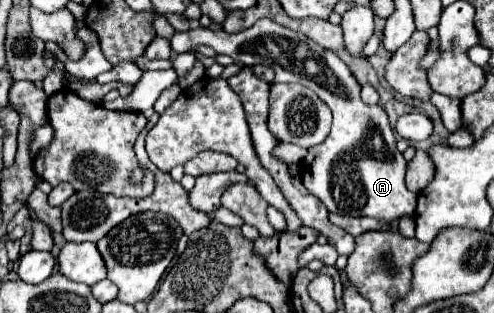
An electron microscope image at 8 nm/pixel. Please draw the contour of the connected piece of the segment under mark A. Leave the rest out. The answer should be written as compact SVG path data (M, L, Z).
M267 18L257 20L257 24L253 24L249 30L243 30L239 34L227 34L225 30L211 30L211 28L195 28L195 30L187 30L187 32L175 32L171 38L171 46L173 46L175 54L189 52L197 44L213 46L213 50L217 54L227 54L237 64L243 64L243 66L255 66L255 64L271 66L275 72L275 78L271 84L275 84L275 82L299 82L303 86L309 86L331 108L331 112L333 112L331 134L327 136L327 140L323 144L309 148L307 156L303 158L303 168L299 166L303 186L313 196L317 196L329 212L343 214L343 216L369 216L369 218L377 218L385 224L393 224L405 212L415 212L417 194L409 192L405 186L407 162L405 162L403 154L395 148L395 136L391 132L387 112L381 106L367 106L359 98L361 86L339 56L335 56L331 50L317 46L315 42L311 42L301 32L279 26L277 22L267 20Z

